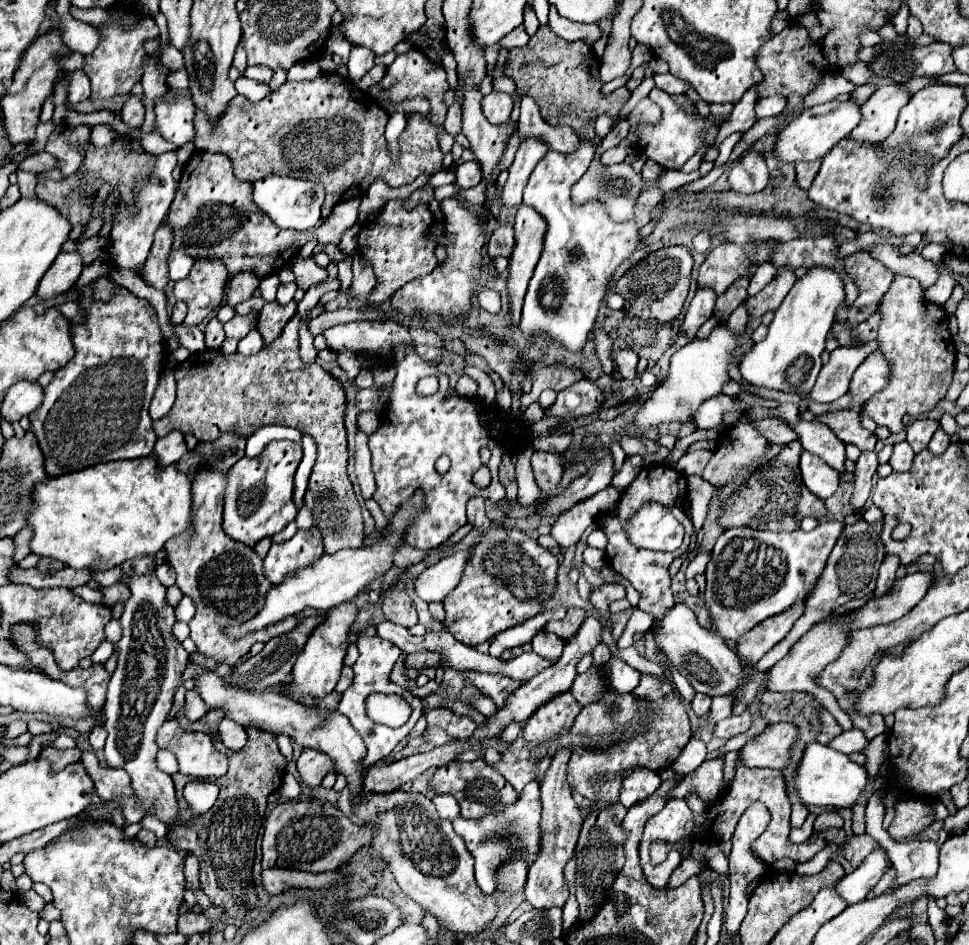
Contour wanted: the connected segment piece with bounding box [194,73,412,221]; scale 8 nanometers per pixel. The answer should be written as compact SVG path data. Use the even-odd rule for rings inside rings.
M320 73L318 77L313 80L286 81L258 103L236 95L226 109L228 113L224 113L212 129L206 113L196 111L194 125L198 139L194 139L194 145L198 143L196 147L200 151L224 153L230 157L236 179L240 181L254 183L256 179L270 175L320 181L326 189L326 201L322 209L324 221L336 203L364 197L368 187L378 179L390 187L408 185L406 179L412 179L412 163L400 163L392 159L388 141L384 137L384 125L388 117L384 113L374 115L378 105L368 105L368 99L360 97L360 89L354 83L328 79L340 77L338 73ZM352 133L358 135L358 143L354 143L346 155L340 155L338 161L332 161L334 147L344 139L350 139Z

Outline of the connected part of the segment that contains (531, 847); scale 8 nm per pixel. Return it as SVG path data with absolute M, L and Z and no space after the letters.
M532 781L524 787L524 791L520 793L518 801L504 807L502 811L492 811L488 813L488 817L484 819L464 819L464 817L456 817L452 823L454 823L454 831L464 839L466 843L466 849L472 853L474 857L474 845L476 845L476 839L478 835L488 839L492 833L498 833L502 827L512 827L514 829L514 835L518 837L522 849L520 851L528 851L526 853L520 853L522 859L526 859L526 863L532 863L536 859L536 853L540 849L540 813L542 813L542 805L540 805L540 783L538 781Z

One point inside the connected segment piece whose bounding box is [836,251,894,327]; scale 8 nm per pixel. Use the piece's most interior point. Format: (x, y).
(872, 279)

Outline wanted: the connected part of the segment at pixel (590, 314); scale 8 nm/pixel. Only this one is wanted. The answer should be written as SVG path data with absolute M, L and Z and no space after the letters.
M586 141L570 155L548 151L538 161L524 187L524 205L534 207L546 219L548 231L542 257L528 285L520 327L528 339L542 331L568 349L584 347L604 299L606 283L616 267L640 245L634 221L614 223L600 201L574 205L570 199L570 189L584 175L584 169L588 169L594 151L596 149Z

